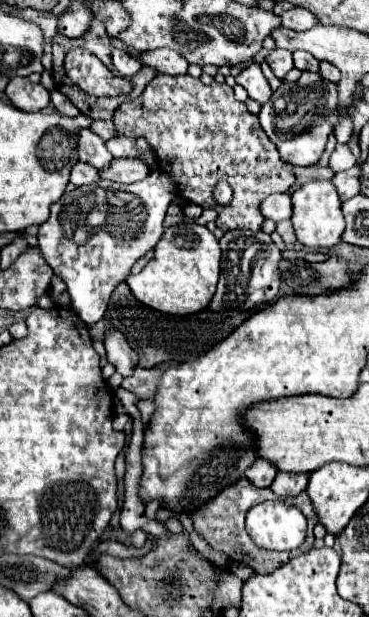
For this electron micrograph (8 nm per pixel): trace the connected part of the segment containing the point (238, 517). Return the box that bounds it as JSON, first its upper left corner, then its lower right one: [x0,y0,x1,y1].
[190,478,318,574]

